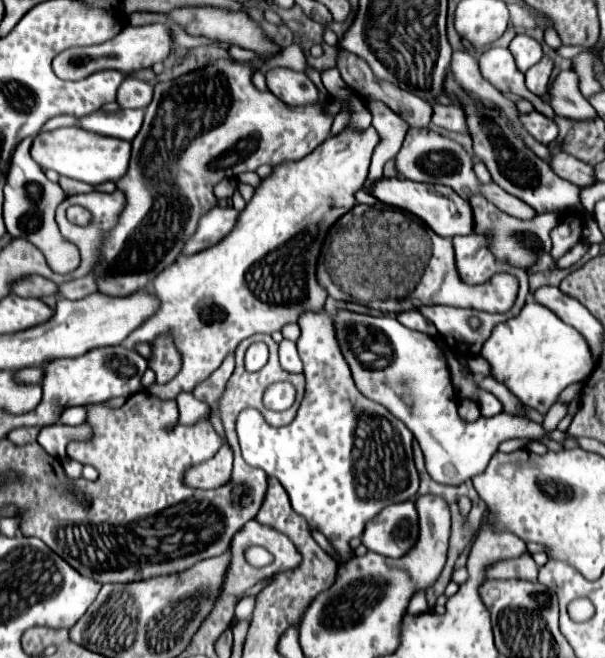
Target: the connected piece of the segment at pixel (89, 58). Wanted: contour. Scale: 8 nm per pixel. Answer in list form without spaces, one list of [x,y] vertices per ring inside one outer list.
[[[165,23],[145,25],[145,27],[127,25],[115,39],[109,39],[107,43],[91,45],[91,47],[73,47],[73,49],[61,51],[53,59],[53,71],[59,79],[67,79],[67,81],[79,81],[103,69],[115,69],[115,71],[123,71],[125,75],[131,75],[139,69],[153,67],[157,61],[165,61],[169,55],[169,49],[171,49],[171,35]]]

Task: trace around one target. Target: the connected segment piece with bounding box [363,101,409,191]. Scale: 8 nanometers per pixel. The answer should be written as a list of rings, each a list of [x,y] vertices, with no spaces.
[[[367,101],[365,105],[373,115],[371,125],[381,135],[381,143],[373,153],[373,163],[371,163],[371,169],[369,169],[369,177],[367,177],[365,187],[363,187],[367,191],[367,187],[373,185],[375,179],[381,179],[385,163],[389,159],[393,159],[397,155],[397,151],[401,149],[401,143],[405,139],[405,133],[409,129],[409,125],[397,113],[393,113],[389,107],[385,107],[385,103],[381,103],[381,101]]]

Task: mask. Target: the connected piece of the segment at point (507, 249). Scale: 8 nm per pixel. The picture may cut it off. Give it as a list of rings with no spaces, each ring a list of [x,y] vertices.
[[[475,195],[469,199],[469,205],[473,209],[475,219],[475,231],[495,231],[495,243],[491,243],[491,251],[495,251],[495,259],[507,259],[513,267],[529,269],[537,263],[537,259],[543,253],[551,251],[551,229],[559,223],[559,213],[541,213],[537,215],[537,221],[517,221],[511,215],[503,215],[503,211],[495,209],[493,203],[483,199],[481,195]]]

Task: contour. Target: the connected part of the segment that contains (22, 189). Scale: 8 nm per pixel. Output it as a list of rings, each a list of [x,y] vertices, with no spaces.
[[[33,137],[23,139],[11,159],[11,169],[5,183],[5,205],[3,205],[3,219],[5,227],[11,233],[11,237],[23,237],[31,241],[35,247],[39,247],[47,259],[47,263],[53,269],[63,269],[73,263],[73,269],[79,267],[79,249],[73,243],[67,243],[63,235],[59,235],[59,227],[55,223],[55,209],[65,199],[63,189],[57,183],[51,183],[43,169],[31,159],[29,147],[33,143]]]

